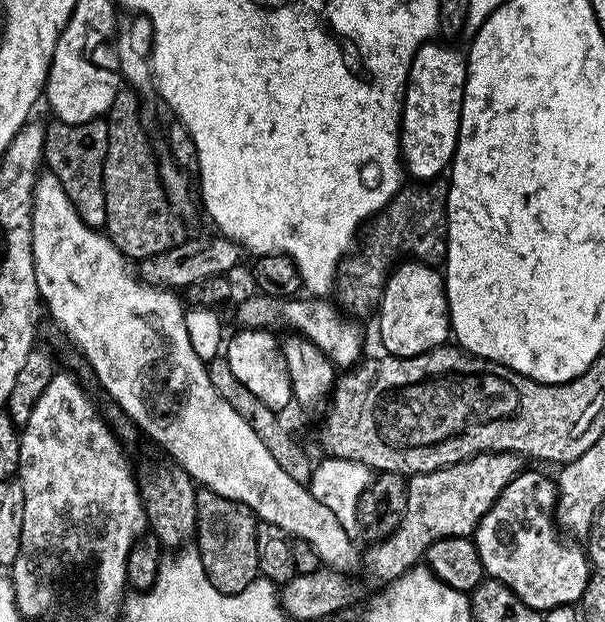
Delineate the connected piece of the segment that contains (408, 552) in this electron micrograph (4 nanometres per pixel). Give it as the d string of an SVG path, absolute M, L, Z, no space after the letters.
M479 452L457 465L410 476L403 519L389 538L374 542L364 550L364 570L368 570L373 578L388 583L416 566L427 548L439 540L470 538L496 497L520 474L519 463L520 456L511 452Z

